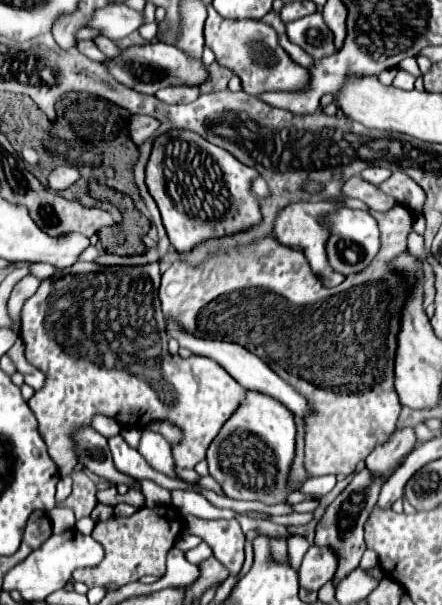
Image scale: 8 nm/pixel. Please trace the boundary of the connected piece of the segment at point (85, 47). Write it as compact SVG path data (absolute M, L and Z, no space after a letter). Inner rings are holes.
M82 40L78 46L76 46L84 56L88 56L88 58L92 58L92 60L96 60L96 62L102 62L106 56L92 44L92 40Z

